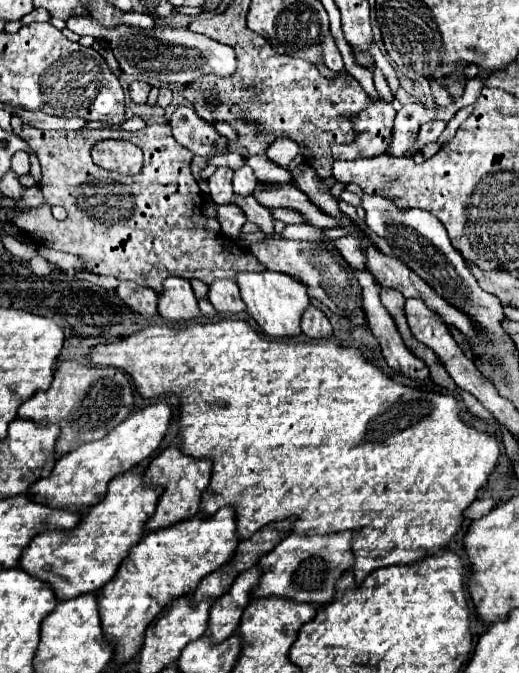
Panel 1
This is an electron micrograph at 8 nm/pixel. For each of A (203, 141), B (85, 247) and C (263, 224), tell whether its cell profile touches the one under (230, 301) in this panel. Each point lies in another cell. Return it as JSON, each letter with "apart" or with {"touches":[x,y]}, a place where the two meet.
{"A":"apart","B":{"touches":[222,278]},"C":"apart"}

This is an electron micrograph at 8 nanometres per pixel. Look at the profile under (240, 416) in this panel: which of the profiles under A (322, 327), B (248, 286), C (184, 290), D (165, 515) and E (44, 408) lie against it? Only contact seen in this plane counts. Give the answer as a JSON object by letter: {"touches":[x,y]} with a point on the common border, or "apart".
{"A":{"touches":[322,338]},"B":{"touches":[276,338]},"C":{"touches":[178,323]},"D":{"touches":[210,472]},"E":{"touches":[116,369]}}

